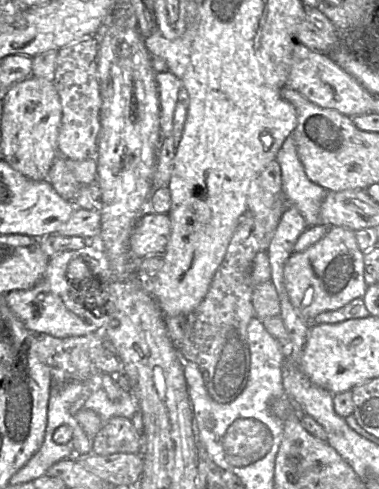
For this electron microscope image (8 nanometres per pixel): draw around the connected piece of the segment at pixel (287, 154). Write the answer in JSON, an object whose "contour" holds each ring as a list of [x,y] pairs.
{"contour":[[[292,136],[286,138],[274,159],[281,168],[282,193],[287,205],[293,205],[299,210],[307,227],[323,224],[320,208],[328,190],[308,178]]]}

